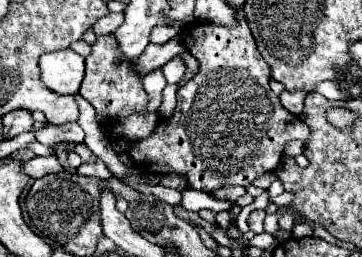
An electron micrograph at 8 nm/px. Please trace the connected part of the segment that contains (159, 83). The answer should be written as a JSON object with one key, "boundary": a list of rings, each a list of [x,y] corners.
{"boundary":[[[156,69],[148,75],[144,75],[144,89],[150,97],[150,103],[152,105],[152,111],[158,111],[160,103],[162,103],[162,89],[166,87],[166,77],[162,73],[162,69]]]}

